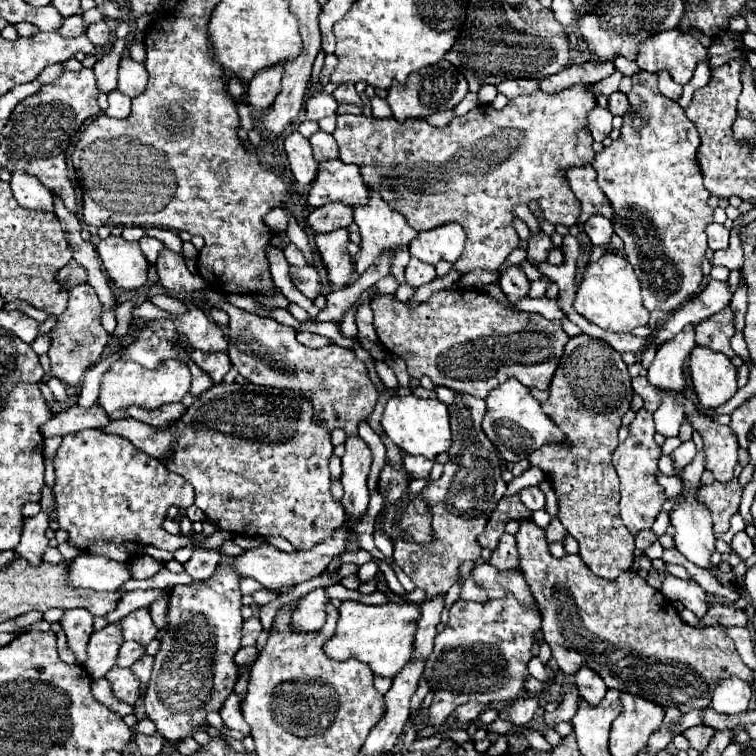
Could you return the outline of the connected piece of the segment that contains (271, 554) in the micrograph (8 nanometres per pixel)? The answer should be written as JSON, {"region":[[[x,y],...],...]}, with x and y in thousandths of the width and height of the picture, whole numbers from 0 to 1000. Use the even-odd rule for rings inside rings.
{"region":[[[454,696],[454,698],[443,701],[433,714],[422,717],[419,722],[414,722],[411,728],[390,728],[385,733],[372,730],[369,725],[364,725],[364,722],[358,722],[353,717],[353,720],[345,720],[340,725],[324,728],[316,735],[311,735],[311,754],[319,762],[337,765],[353,780],[372,778],[372,775],[382,775],[382,772],[396,772],[396,770],[403,770],[403,767],[409,767],[414,762],[422,762],[435,749],[435,743],[440,741],[440,735],[454,733],[459,728],[456,720],[459,720],[462,712],[464,712],[464,701],[462,701],[462,696]]]}

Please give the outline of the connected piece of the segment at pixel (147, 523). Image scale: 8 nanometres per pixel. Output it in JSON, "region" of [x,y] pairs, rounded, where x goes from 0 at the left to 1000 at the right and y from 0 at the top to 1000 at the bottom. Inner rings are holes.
{"region":[[[134,569],[89,574],[73,606],[73,661],[78,696],[91,704],[91,720],[104,730],[173,743],[192,722],[231,730],[253,712],[229,709],[216,698],[226,669],[250,672],[258,664],[253,640],[218,619],[213,608],[179,593],[168,579]]]}

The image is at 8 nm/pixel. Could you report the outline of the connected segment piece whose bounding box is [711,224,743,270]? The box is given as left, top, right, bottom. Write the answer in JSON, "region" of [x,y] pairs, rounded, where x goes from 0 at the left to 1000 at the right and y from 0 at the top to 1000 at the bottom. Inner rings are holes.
{"region":[[[983,296],[980,299],[970,299],[967,302],[967,323],[959,333],[946,333],[943,344],[940,344],[942,351],[954,351],[964,357],[980,357],[983,352],[983,331],[980,331],[980,320],[975,317],[978,312],[978,304],[983,304]]]}

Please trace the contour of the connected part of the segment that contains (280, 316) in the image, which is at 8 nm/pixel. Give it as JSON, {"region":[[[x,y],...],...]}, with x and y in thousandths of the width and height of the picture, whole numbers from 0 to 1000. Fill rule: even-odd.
{"region":[[[366,407],[366,410],[358,410],[353,418],[361,421],[361,423],[369,423],[372,429],[380,429],[380,431],[385,431],[385,434],[390,434],[390,437],[398,437],[398,431],[403,429],[403,426],[390,423],[382,410],[369,410],[369,407]]]}

